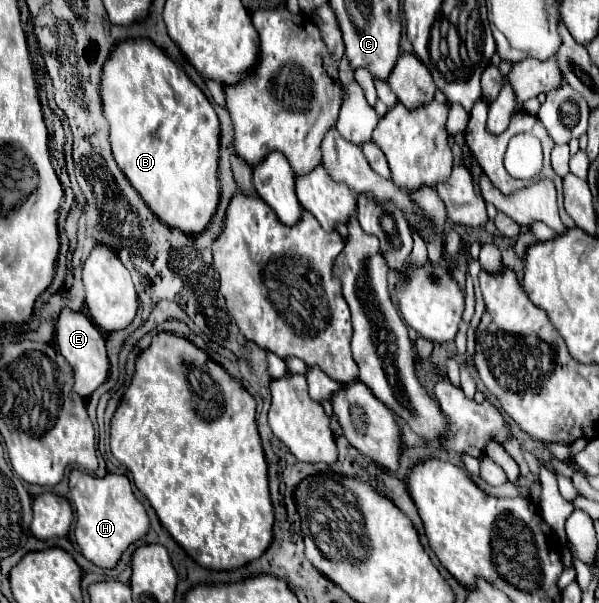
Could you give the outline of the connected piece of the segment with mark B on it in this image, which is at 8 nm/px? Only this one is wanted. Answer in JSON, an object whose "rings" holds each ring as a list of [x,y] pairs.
{"rings":[[[128,39],[118,43],[104,65],[100,85],[104,115],[110,125],[110,145],[122,173],[162,223],[166,223],[170,229],[180,229],[182,233],[202,233],[216,213],[220,201],[220,121],[210,101],[188,79],[184,69],[174,65],[174,61],[148,39]]]}

